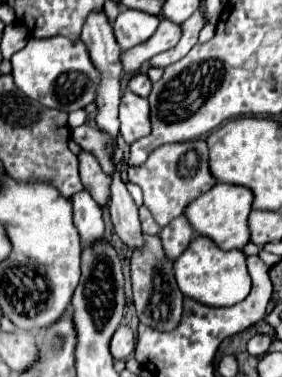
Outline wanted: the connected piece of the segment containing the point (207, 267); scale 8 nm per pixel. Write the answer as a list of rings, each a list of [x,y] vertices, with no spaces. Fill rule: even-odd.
[[[194,237],[188,249],[174,263],[174,275],[182,295],[208,307],[230,307],[244,301],[250,293],[250,275],[242,251],[222,251],[208,237]]]

